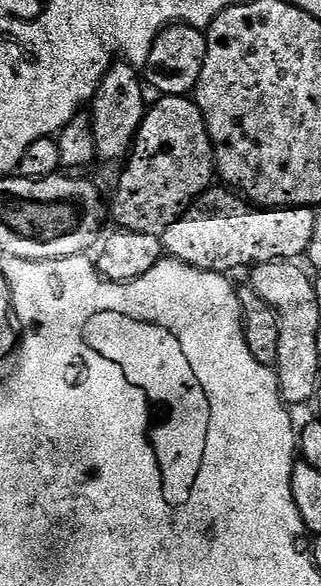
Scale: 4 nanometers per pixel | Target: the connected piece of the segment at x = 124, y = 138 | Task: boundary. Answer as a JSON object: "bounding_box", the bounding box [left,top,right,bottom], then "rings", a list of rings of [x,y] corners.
{"bounding_box":[90,60,146,164],"rings":[[[123,60],[113,62],[104,79],[100,81],[100,87],[96,89],[96,95],[90,103],[90,113],[96,157],[101,163],[120,164],[127,159],[146,113],[144,90],[146,91],[146,86],[142,81],[141,71]]]}

